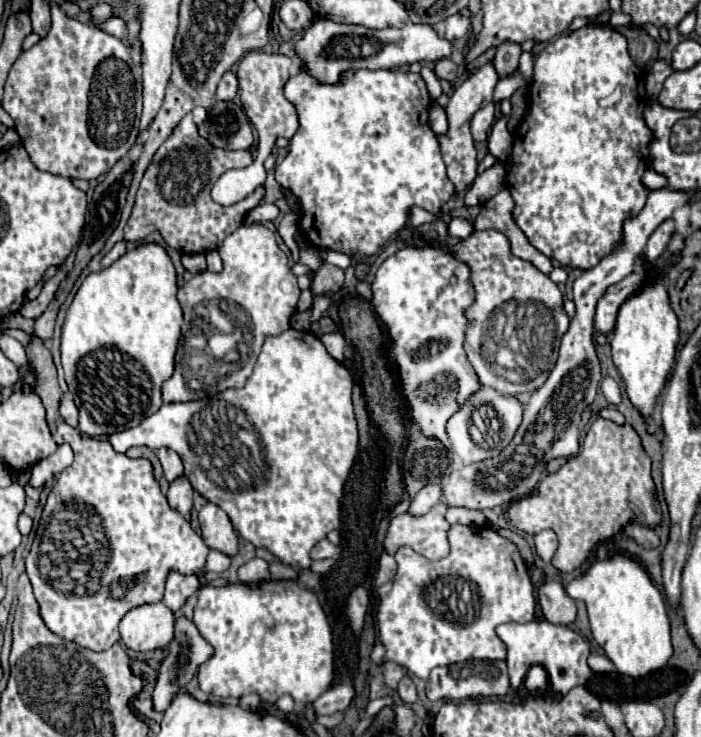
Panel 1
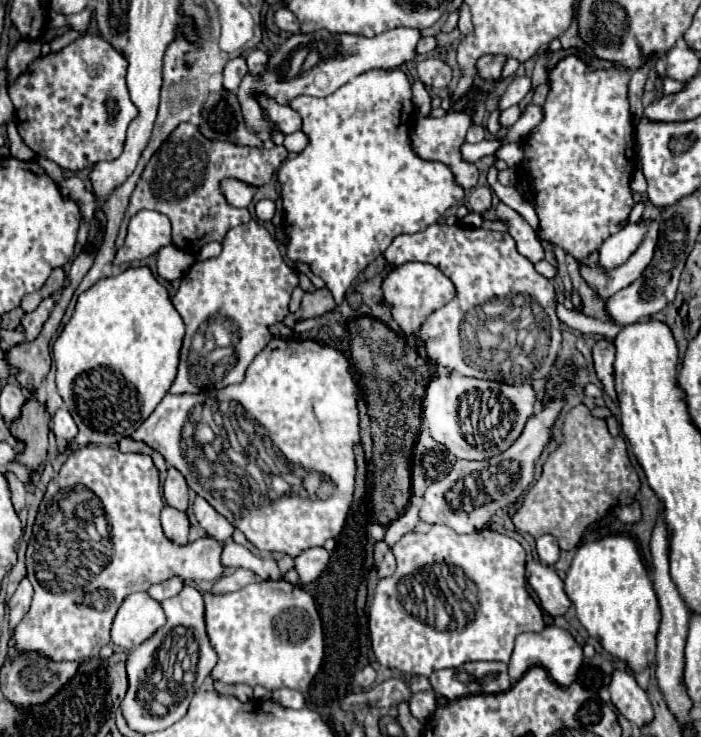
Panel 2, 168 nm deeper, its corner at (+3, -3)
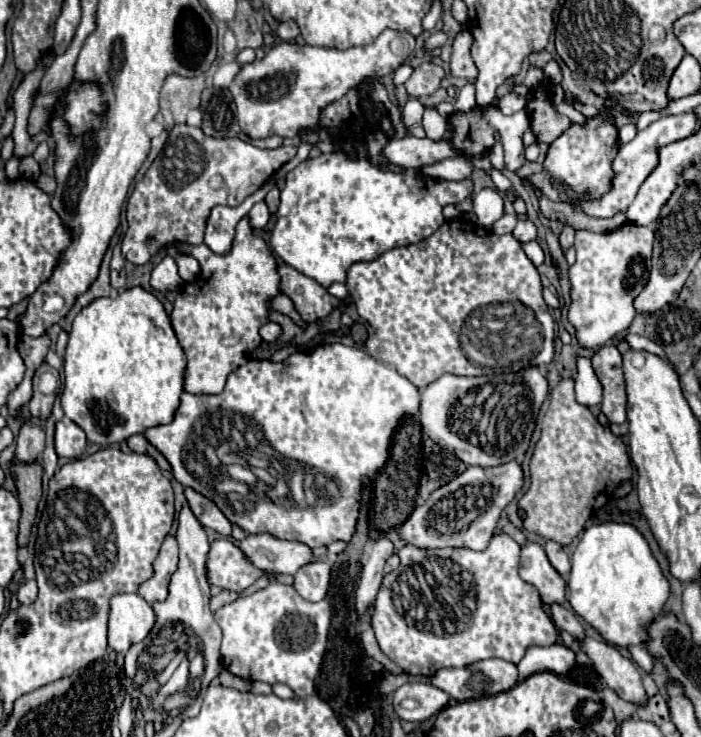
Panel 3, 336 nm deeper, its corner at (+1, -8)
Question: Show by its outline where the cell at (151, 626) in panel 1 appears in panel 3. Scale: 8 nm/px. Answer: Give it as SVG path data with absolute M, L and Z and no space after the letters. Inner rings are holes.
M122 593L110 599L110 619L108 619L108 645L126 653L130 645L146 639L154 627L156 613L138 593Z

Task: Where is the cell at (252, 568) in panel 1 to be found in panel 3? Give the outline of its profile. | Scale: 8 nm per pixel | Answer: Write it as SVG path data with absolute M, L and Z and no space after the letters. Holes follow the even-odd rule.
M222 589L220 593L212 595L212 599L210 599L210 609L212 609L212 611L216 611L216 609L220 609L220 607L224 607L224 605L232 603L232 601L236 601L238 597L240 597L240 595L238 595L236 591L228 591L228 589Z

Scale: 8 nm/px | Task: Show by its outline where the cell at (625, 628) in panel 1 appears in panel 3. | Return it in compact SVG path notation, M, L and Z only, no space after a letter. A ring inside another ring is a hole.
M608 521L584 531L572 555L568 601L606 643L622 649L628 649L630 645L646 645L646 641L650 641L648 627L660 617L668 593L670 585L652 557L646 539L634 525Z

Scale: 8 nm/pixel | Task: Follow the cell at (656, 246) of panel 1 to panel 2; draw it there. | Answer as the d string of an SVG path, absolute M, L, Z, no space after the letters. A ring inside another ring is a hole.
M650 222L646 236L642 240L642 244L638 246L638 250L620 266L616 268L602 268L602 266L588 266L588 260L578 262L578 270L580 276L584 278L584 282L596 292L596 296L600 298L600 304L604 306L608 298L612 298L618 290L630 286L634 280L638 280L644 272L644 268L650 264L654 248L656 248L656 236L658 236L658 224Z

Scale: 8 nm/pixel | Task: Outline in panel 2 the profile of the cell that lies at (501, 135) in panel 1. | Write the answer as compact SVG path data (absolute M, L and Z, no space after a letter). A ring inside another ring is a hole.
M514 104L514 106L506 108L506 110L500 114L500 124L502 124L502 126L512 126L512 124L518 120L518 116L520 116L520 106Z

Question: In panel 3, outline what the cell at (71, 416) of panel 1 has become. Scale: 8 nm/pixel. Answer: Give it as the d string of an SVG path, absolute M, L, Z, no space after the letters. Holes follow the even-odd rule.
M68 417L56 423L56 453L66 459L78 459L86 449L84 431Z

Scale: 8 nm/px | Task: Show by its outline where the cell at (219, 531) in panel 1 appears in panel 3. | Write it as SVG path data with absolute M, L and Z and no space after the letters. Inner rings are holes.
M186 487L184 495L186 495L186 501L188 501L192 513L196 515L196 519L198 519L204 527L218 531L222 537L230 537L230 535L232 535L232 525L230 525L230 521L222 515L222 511L220 511L210 499L202 497L200 493L196 493L196 491L190 489L190 487Z

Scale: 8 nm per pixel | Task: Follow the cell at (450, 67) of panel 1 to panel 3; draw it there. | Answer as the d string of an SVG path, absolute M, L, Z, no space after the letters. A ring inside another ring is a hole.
M422 63L420 67L414 69L412 77L404 83L408 93L412 97L422 97L422 95L432 95L440 89L440 83L444 79L444 69L434 65L434 63Z

